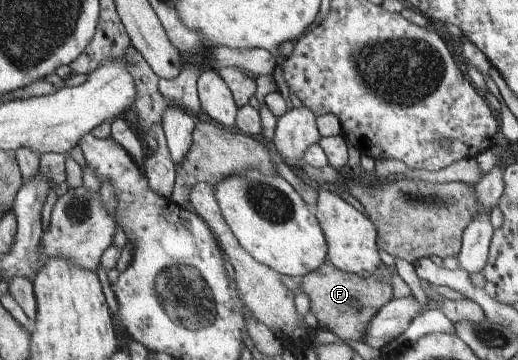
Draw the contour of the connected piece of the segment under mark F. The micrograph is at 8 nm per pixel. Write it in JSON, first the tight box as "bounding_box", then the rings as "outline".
{"bounding_box":[297,259,393,342],"outline":[[[325,259],[319,268],[301,277],[297,292],[303,292],[309,297],[310,311],[315,314],[319,328],[329,330],[347,342],[364,341],[371,319],[393,297],[392,286],[386,280],[377,275],[345,273],[329,259]]]}

